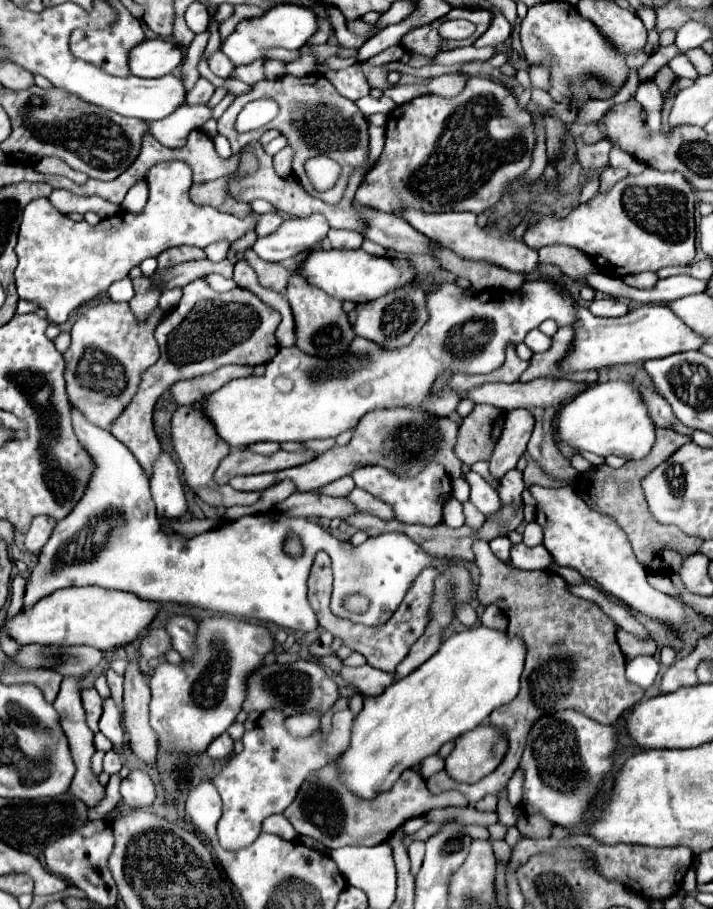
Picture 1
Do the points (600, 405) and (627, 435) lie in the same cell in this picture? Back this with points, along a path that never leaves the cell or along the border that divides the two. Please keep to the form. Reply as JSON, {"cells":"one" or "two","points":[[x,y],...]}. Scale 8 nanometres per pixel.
{"cells":"one","points":[[610,423]]}

